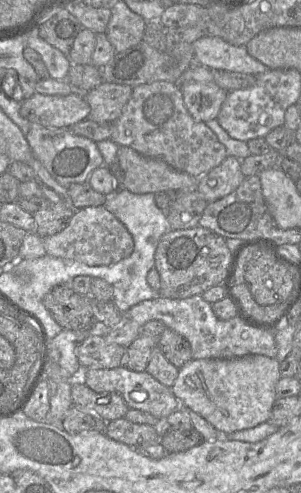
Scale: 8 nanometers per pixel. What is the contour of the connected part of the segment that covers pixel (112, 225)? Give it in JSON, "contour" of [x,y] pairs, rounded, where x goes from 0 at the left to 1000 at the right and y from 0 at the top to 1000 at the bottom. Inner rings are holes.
{"contour":[[[346,418],[256,424],[216,465],[143,485],[159,517],[292,538],[382,538],[445,507],[439,477],[412,454]]]}

